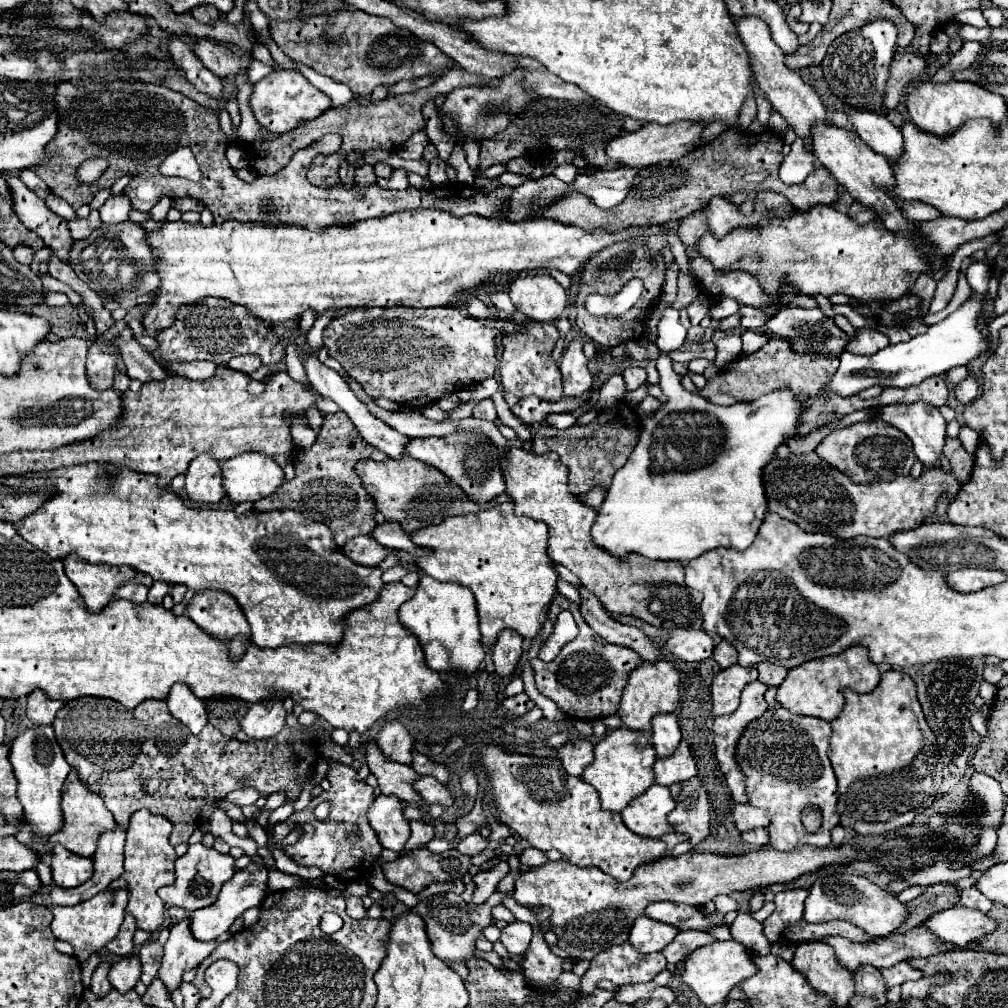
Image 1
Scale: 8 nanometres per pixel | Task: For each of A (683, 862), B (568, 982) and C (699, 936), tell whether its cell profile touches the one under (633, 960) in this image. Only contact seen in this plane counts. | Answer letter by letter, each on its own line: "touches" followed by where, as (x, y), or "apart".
A: touches (607, 948)
B: touches (580, 985)
C: touches (663, 957)

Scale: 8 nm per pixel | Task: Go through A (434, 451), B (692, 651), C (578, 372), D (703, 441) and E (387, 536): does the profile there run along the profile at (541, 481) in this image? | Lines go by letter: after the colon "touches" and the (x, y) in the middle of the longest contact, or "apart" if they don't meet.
A: touches (503, 474)
B: touches (686, 628)
C: apart
D: touches (630, 553)
E: apart

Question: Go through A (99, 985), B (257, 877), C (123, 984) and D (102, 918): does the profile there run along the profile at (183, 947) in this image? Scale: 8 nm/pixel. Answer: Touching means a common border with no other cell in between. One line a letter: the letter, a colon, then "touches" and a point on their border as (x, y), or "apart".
A: apart
B: touches (195, 937)
C: apart
D: apart

